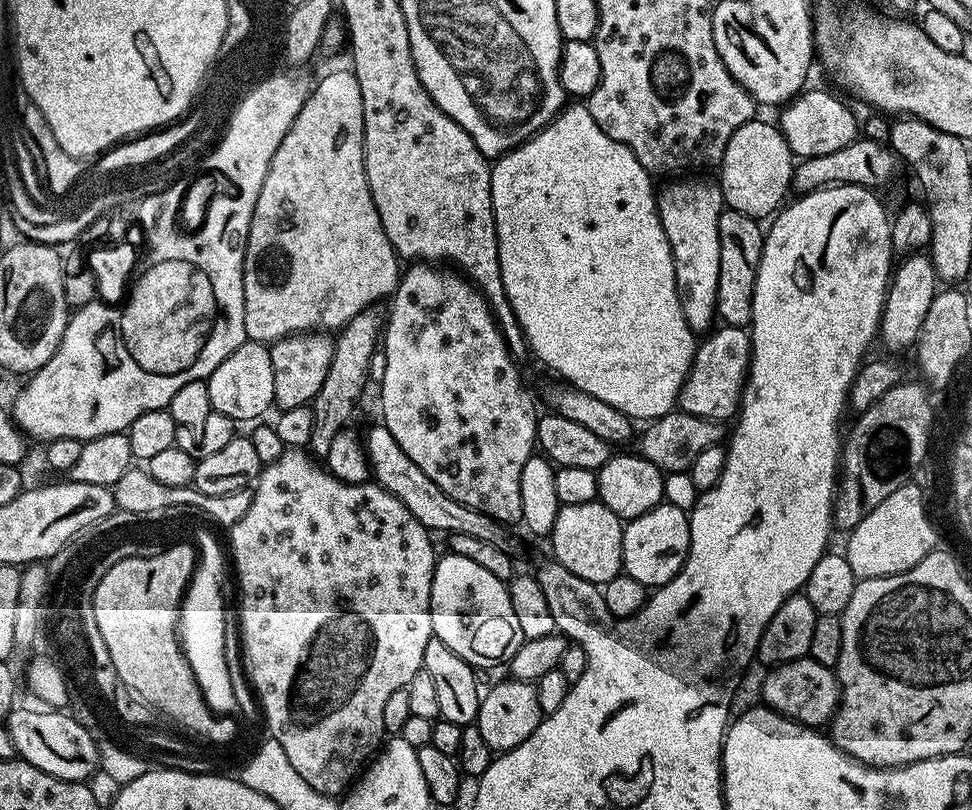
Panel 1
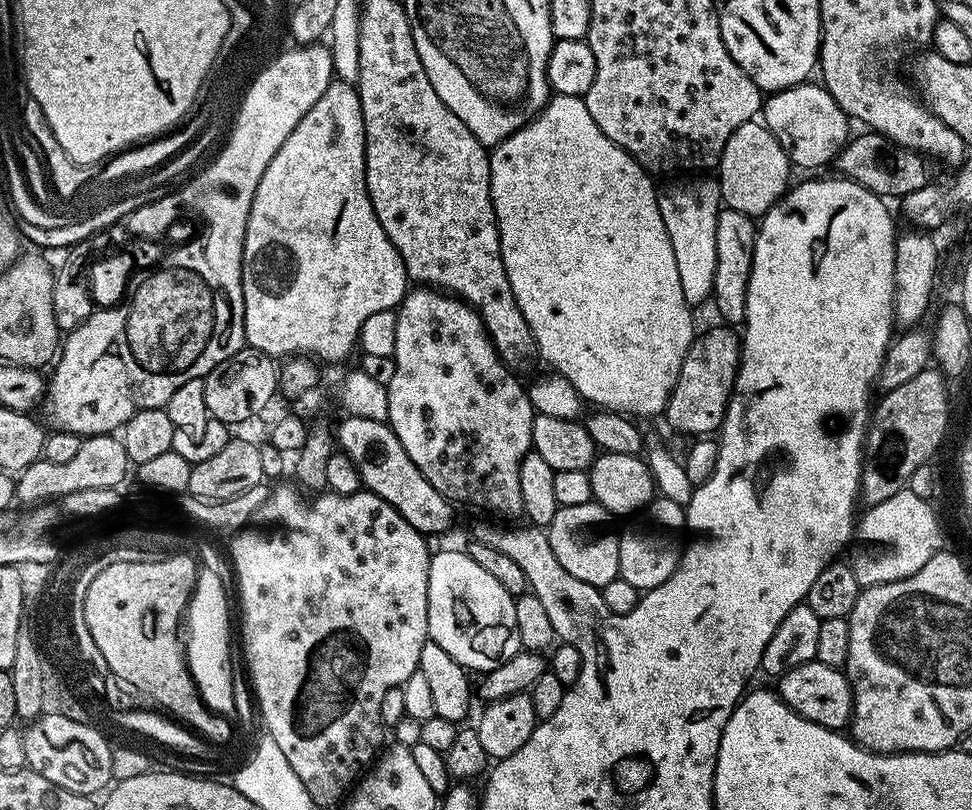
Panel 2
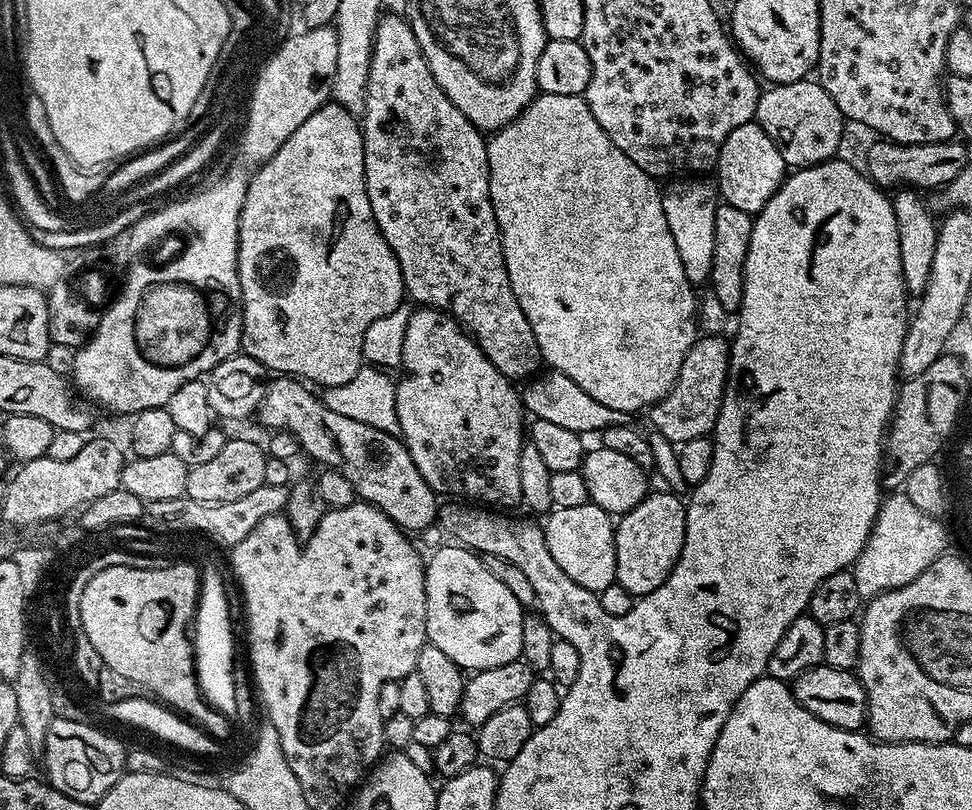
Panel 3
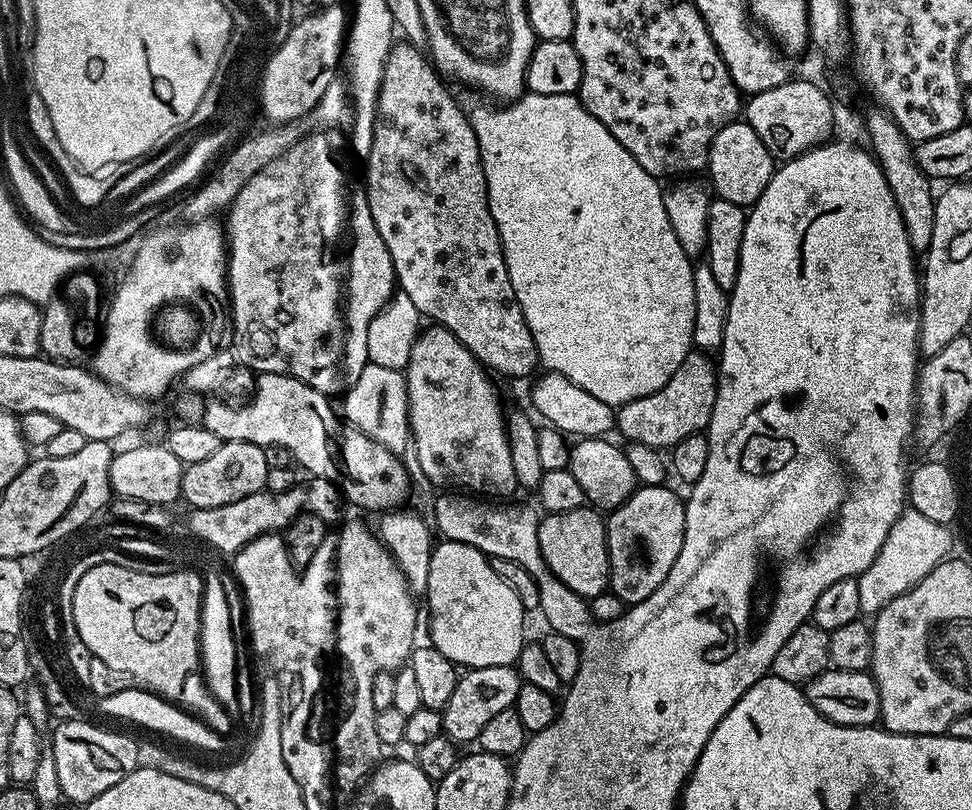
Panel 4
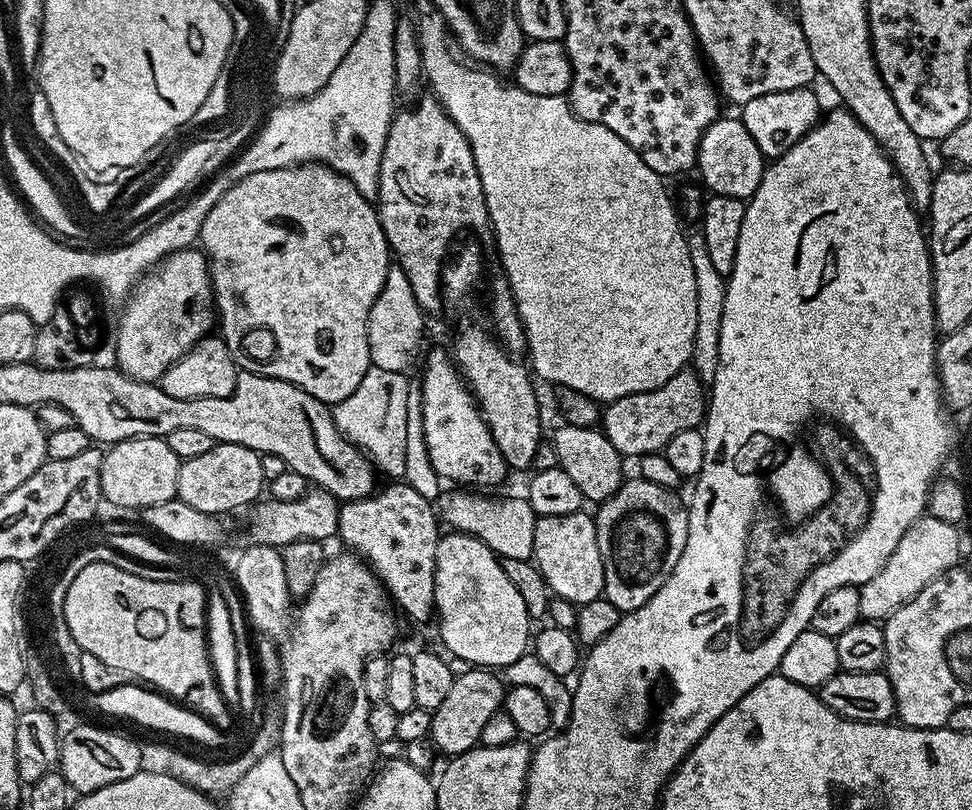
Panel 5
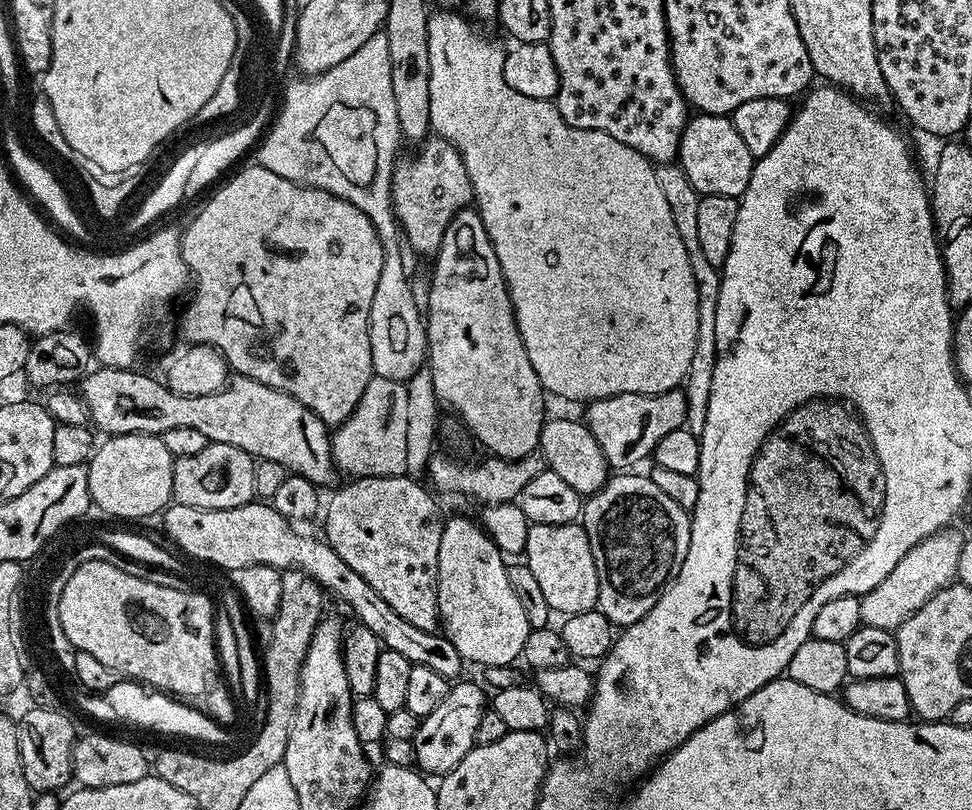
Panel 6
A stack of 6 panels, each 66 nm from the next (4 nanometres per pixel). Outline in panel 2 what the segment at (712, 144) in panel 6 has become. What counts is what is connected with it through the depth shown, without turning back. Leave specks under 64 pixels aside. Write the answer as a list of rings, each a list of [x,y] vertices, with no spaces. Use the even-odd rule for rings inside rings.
[[[751,120],[734,134],[730,134],[730,142],[722,150],[722,158],[718,165],[718,183],[720,199],[725,205],[753,218],[763,218],[770,209],[784,197],[790,187],[788,175],[794,172],[788,155],[782,150],[778,138],[770,134],[763,122]]]

